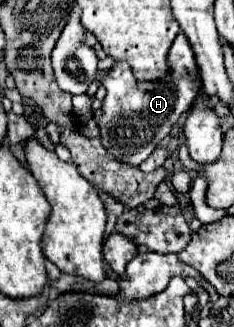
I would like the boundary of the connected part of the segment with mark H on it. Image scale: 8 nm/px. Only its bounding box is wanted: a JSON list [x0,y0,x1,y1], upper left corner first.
[100,32,200,166]

